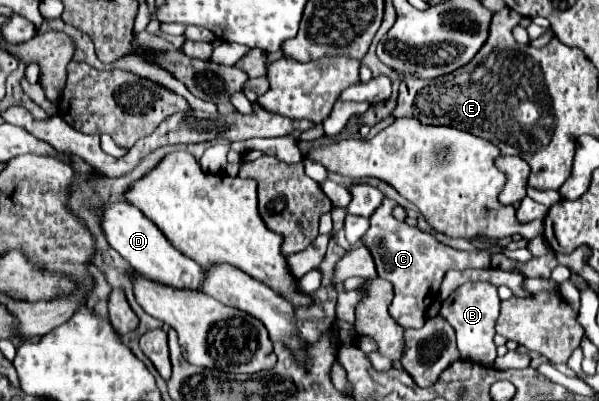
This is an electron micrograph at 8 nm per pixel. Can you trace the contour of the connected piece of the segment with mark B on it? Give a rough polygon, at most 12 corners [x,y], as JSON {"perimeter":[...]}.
{"perimeter":[[466,282],[440,308],[462,360],[494,364],[496,286]]}

